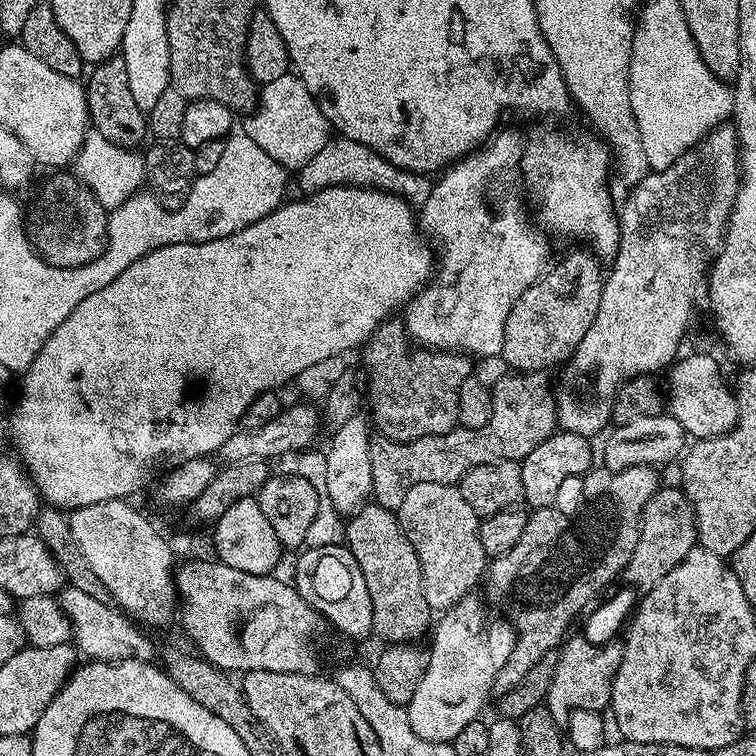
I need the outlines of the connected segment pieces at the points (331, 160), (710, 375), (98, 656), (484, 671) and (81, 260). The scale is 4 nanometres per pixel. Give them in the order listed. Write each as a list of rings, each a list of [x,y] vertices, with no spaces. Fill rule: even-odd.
[[[342,135],[328,139],[317,156],[298,169],[298,176],[300,176],[301,193],[304,194],[321,192],[334,186],[376,188],[379,192],[389,192],[402,197],[416,210],[426,202],[426,198],[430,198],[430,190],[434,183],[431,175],[394,166],[394,162],[382,158],[382,154],[370,150],[370,146],[362,146],[362,142],[354,142]]]
[[[697,354],[677,359],[671,365],[666,384],[666,408],[671,416],[683,426],[685,433],[692,438],[721,436],[729,432],[738,422],[738,402],[735,391],[726,381],[714,358]]]
[[[71,586],[65,587],[58,596],[60,608],[68,615],[72,623],[72,640],[81,653],[84,652],[89,661],[107,660],[147,660],[151,661],[152,644],[135,628],[137,625],[119,607],[109,602],[98,602],[98,598],[90,598],[83,590]]]
[[[469,594],[435,621],[431,640],[426,674],[406,707],[418,738],[451,742],[470,722],[481,719],[480,711],[496,688],[496,676],[514,650],[516,629],[507,619],[491,620],[483,602]]]
[[[60,170],[44,184],[36,205],[32,208],[32,220],[27,221],[26,231],[33,248],[47,264],[59,268],[77,268],[94,262],[102,254],[110,240],[109,213],[94,198],[92,191],[75,175]]]

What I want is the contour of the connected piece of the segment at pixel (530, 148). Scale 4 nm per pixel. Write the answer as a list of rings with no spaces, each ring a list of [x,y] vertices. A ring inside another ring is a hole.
[[[548,132],[545,136],[540,136],[536,141],[529,143],[524,150],[524,156],[520,160],[520,170],[524,173],[524,187],[526,189],[527,195],[530,197],[531,203],[532,200],[536,203],[536,212],[535,215],[538,217],[540,215],[539,223],[543,225],[543,227],[547,229],[549,233],[557,232],[560,236],[573,236],[576,240],[585,240],[587,247],[591,249],[593,253],[597,257],[605,258],[604,256],[608,256],[608,258],[615,257],[616,251],[618,250],[618,246],[620,245],[620,221],[618,219],[617,209],[612,208],[612,196],[608,193],[608,156],[610,160],[610,152],[606,147],[605,141],[603,139],[597,138],[595,135],[592,136],[567,136],[564,132]]]

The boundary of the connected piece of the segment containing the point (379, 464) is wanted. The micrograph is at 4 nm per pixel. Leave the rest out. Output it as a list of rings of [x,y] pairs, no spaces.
[[[522,372],[519,373],[515,377],[516,379],[516,400],[512,400],[512,380],[513,377],[511,375],[504,376],[501,378],[497,384],[493,383],[491,385],[492,389],[492,417],[490,418],[490,422],[486,426],[482,426],[481,428],[462,428],[462,427],[455,427],[451,428],[446,434],[438,434],[437,436],[427,436],[426,438],[418,438],[417,440],[385,440],[383,438],[377,439],[375,443],[372,445],[372,496],[374,497],[375,503],[380,504],[383,508],[390,508],[393,510],[398,510],[402,506],[402,498],[406,498],[406,490],[410,490],[410,486],[418,486],[422,482],[438,482],[439,484],[451,484],[453,486],[459,485],[461,478],[467,474],[470,470],[474,470],[474,466],[486,466],[486,462],[502,462],[503,460],[518,460],[522,461],[526,458],[526,454],[530,454],[530,450],[534,450],[534,446],[542,446],[542,442],[546,442],[546,438],[550,438],[552,433],[557,431],[558,425],[556,422],[556,393],[554,391],[554,384],[553,381],[548,381],[550,378],[548,372]]]

